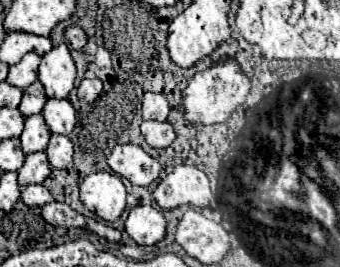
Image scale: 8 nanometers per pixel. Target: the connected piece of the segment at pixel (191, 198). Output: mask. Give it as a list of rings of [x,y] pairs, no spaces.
[[[181,164],[175,166],[175,170],[157,184],[157,188],[153,190],[153,198],[159,208],[177,208],[189,204],[193,204],[195,208],[207,208],[213,194],[205,172],[195,166]]]

